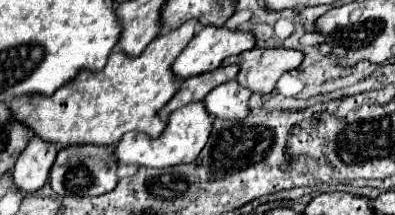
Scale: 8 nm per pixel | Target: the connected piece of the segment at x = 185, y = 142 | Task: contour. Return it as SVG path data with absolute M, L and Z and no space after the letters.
M194 101L194 103L188 103L180 109L176 109L170 115L168 125L158 139L148 139L148 135L140 133L140 131L126 133L116 145L116 157L120 163L126 163L126 165L136 163L142 167L156 167L156 169L174 167L180 163L192 163L192 161L196 161L202 147L206 145L210 131L212 131L212 119L210 119L210 113L208 113L204 101Z

